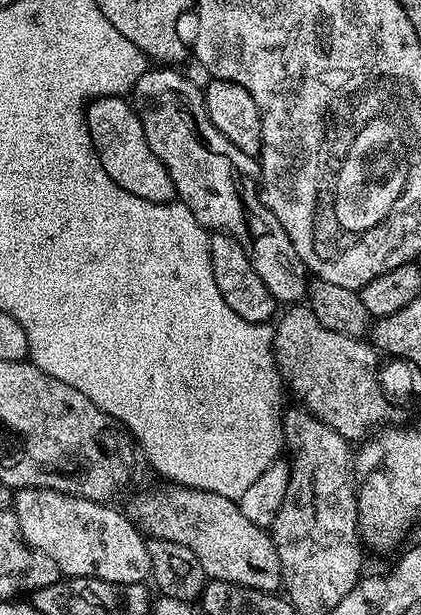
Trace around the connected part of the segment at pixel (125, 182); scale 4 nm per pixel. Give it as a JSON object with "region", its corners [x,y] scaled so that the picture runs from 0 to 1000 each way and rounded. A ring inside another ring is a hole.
{"region":[[[230,158],[207,174],[207,211],[235,255],[240,272],[306,317],[325,317],[335,324],[354,324],[375,333],[392,333],[418,325],[411,291],[401,291],[401,278],[354,246],[354,233],[344,226],[344,213],[335,207],[335,193],[309,169],[299,171],[292,158]]]}

